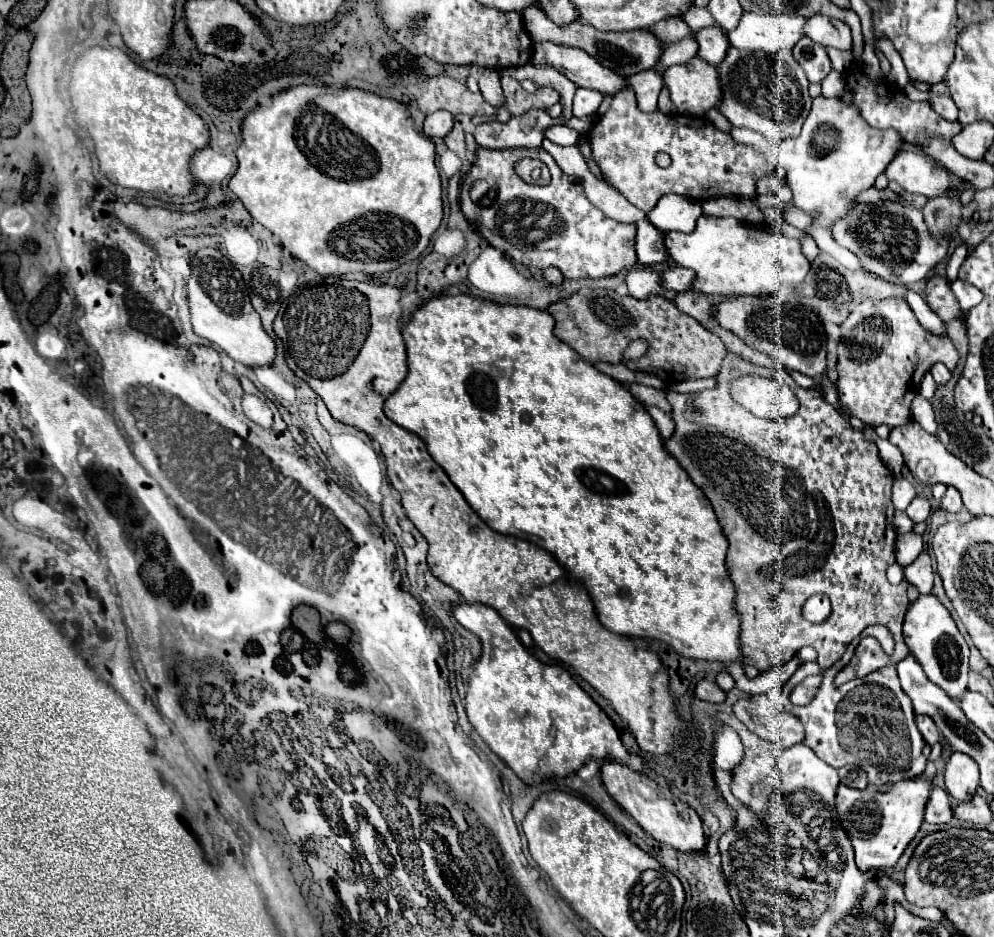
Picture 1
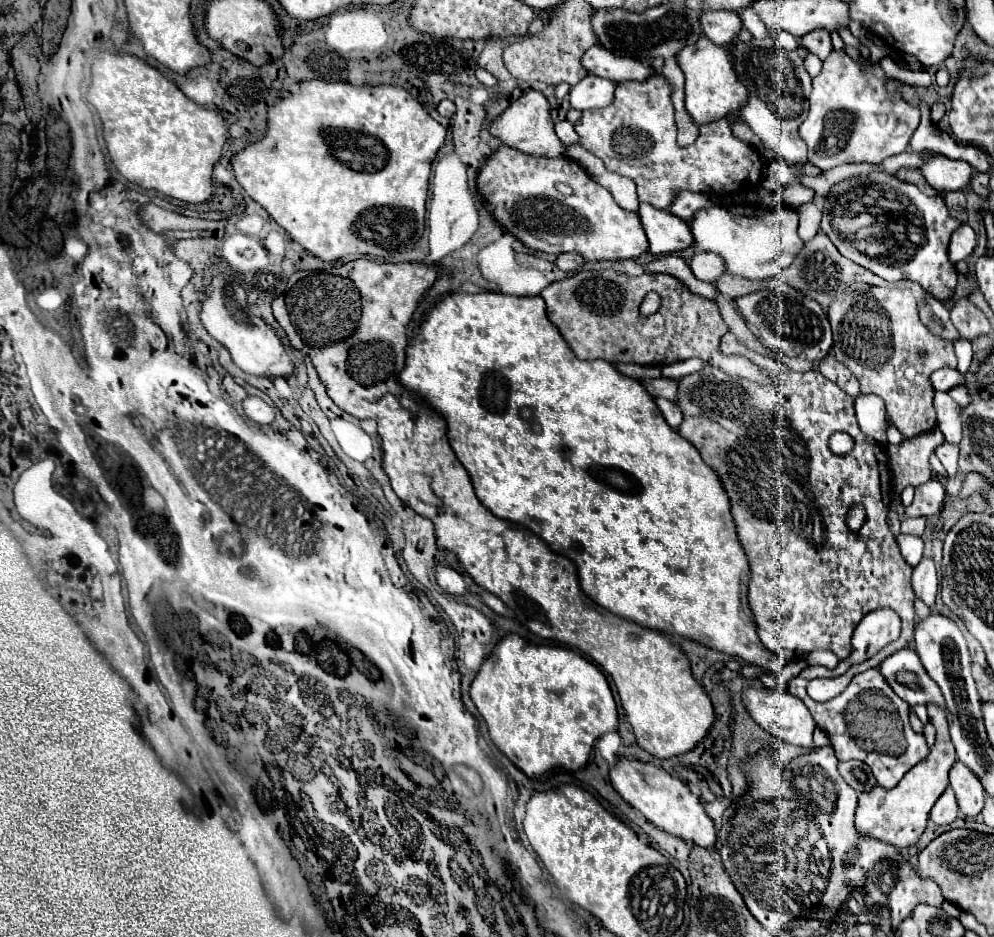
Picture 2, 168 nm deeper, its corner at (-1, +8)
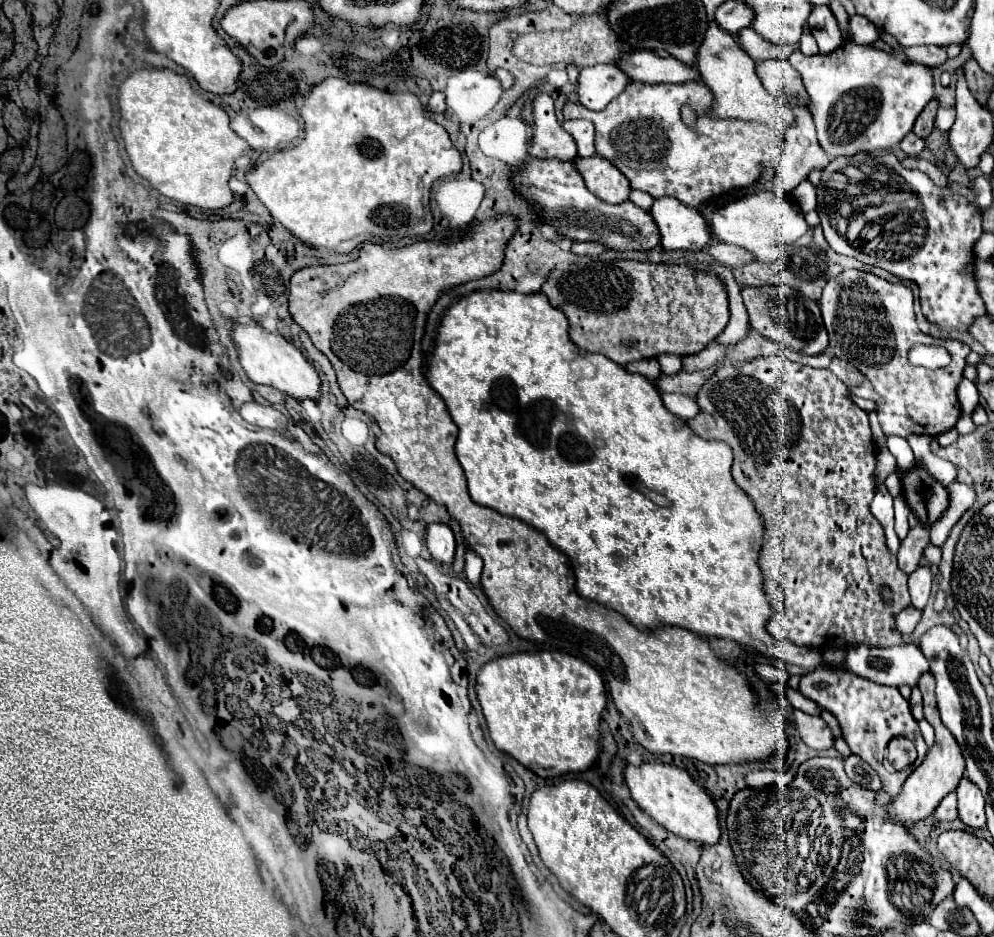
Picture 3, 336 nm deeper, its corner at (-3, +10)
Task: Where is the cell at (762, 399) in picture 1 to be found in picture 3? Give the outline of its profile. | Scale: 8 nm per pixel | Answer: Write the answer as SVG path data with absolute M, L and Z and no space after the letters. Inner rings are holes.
M575 258L569 268L549 272L543 294L551 306L567 316L569 338L579 348L605 354L621 366L667 352L677 356L697 354L729 322L723 282L709 274L693 274L689 266Z

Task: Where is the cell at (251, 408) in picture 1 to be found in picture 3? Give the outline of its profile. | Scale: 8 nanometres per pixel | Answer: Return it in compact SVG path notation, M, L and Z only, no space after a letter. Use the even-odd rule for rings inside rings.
M255 400L243 404L239 408L239 414L245 422L255 424L259 428L271 428L271 430L285 430L287 428L287 418L279 410L275 410L271 406L257 404Z

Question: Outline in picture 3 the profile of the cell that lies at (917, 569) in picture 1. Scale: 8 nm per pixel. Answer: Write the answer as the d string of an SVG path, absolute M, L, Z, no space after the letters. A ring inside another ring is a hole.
M919 566L911 576L909 576L909 594L911 594L911 604L919 610L925 608L929 594L933 586L933 574L927 566Z

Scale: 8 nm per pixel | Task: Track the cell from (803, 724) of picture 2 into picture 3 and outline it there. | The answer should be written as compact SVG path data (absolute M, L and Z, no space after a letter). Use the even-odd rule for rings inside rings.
M793 708L793 726L799 738L813 750L827 750L833 746L833 734L820 716L795 714Z

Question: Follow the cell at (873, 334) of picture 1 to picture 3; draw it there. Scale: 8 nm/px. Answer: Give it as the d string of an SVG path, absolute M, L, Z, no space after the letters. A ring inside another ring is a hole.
M845 270L841 276L833 278L833 282L827 282L819 304L829 332L829 346L835 356L859 368L881 396L883 402L879 404L877 416L887 436L939 436L955 426L961 416L955 388L963 378L963 368L971 348L959 340L923 334L915 322L911 288L905 284L891 284L883 278L877 282L877 276L869 272ZM913 344L941 344L951 352L953 360L949 366L939 370L911 366L907 350Z

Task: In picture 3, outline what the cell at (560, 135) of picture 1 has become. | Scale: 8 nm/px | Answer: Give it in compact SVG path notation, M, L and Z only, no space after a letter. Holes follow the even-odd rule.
M565 120L563 130L569 132L577 144L579 156L589 158L595 154L595 126L587 120Z

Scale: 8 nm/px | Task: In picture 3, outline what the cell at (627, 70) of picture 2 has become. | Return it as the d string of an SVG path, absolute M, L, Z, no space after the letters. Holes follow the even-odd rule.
M629 52L623 54L615 62L631 80L643 84L665 84L675 82L681 84L685 80L697 78L697 70L693 66L685 66L675 58L659 58L655 52Z

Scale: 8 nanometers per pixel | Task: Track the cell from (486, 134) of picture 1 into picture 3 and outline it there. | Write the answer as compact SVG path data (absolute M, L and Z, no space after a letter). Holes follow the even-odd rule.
M545 92L537 94L533 100L533 138L529 144L529 154L535 158L561 158L575 160L575 142L565 130L561 130L555 118L553 98Z

